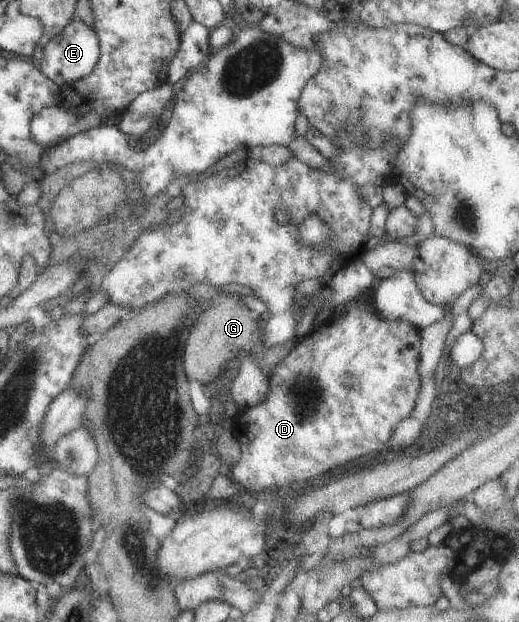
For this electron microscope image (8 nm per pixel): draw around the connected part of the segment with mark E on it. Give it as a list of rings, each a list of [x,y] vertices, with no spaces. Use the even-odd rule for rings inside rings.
[[[70,19],[55,36],[42,47],[42,58],[38,70],[57,85],[64,87],[90,74],[99,57],[99,44],[92,28],[81,20]]]

